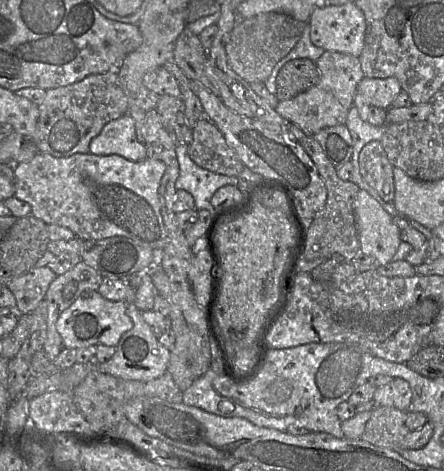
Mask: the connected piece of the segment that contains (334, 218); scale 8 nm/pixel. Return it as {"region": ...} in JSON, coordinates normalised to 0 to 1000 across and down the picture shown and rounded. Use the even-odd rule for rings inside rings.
{"region":[[[687,289],[676,308],[712,350],[721,376],[727,380],[736,420],[730,442],[698,469],[687,527],[687,550],[694,554],[718,548],[745,548],[750,541],[766,541],[775,556],[793,556],[811,533],[806,493],[800,469],[795,431],[811,399],[791,384],[768,382],[757,359],[732,331],[723,310],[707,289]]]}

